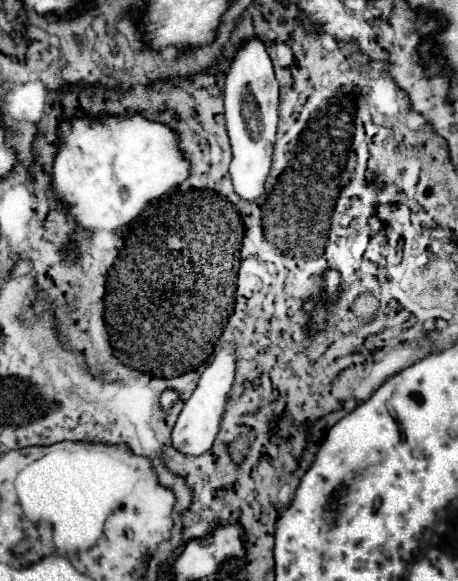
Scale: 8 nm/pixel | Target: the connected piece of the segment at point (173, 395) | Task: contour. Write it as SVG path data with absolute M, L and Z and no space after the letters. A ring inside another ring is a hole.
M164 389L162 393L160 393L160 407L164 409L164 411L168 411L170 407L174 407L174 403L180 399L180 393L178 391L174 391L174 389Z

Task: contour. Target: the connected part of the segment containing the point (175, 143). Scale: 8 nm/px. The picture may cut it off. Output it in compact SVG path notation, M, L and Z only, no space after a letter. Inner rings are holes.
M132 113L132 115L100 115L100 119L84 119L84 117L64 119L64 121L58 123L58 139L60 139L60 147L56 151L56 157L54 157L54 163L52 163L52 169L50 169L50 187L58 195L58 199L62 201L62 205L66 205L66 217L70 221L74 221L78 229L90 231L92 237L118 235L126 225L134 223L146 211L146 207L154 199L160 199L172 187L178 187L180 183L184 183L188 179L190 171L192 171L192 165L188 163L188 159L180 151L180 135L178 135L178 131L172 129L172 127L168 127L166 123L148 119L144 113Z

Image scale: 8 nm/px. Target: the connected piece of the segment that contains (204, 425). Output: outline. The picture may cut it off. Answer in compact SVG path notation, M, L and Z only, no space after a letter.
M224 345L222 351L216 355L216 359L206 367L206 371L200 377L200 383L192 397L184 403L184 409L174 425L172 431L172 447L178 449L186 457L198 457L210 451L214 437L218 433L220 419L224 415L224 403L228 397L228 391L234 381L234 351L232 345Z

